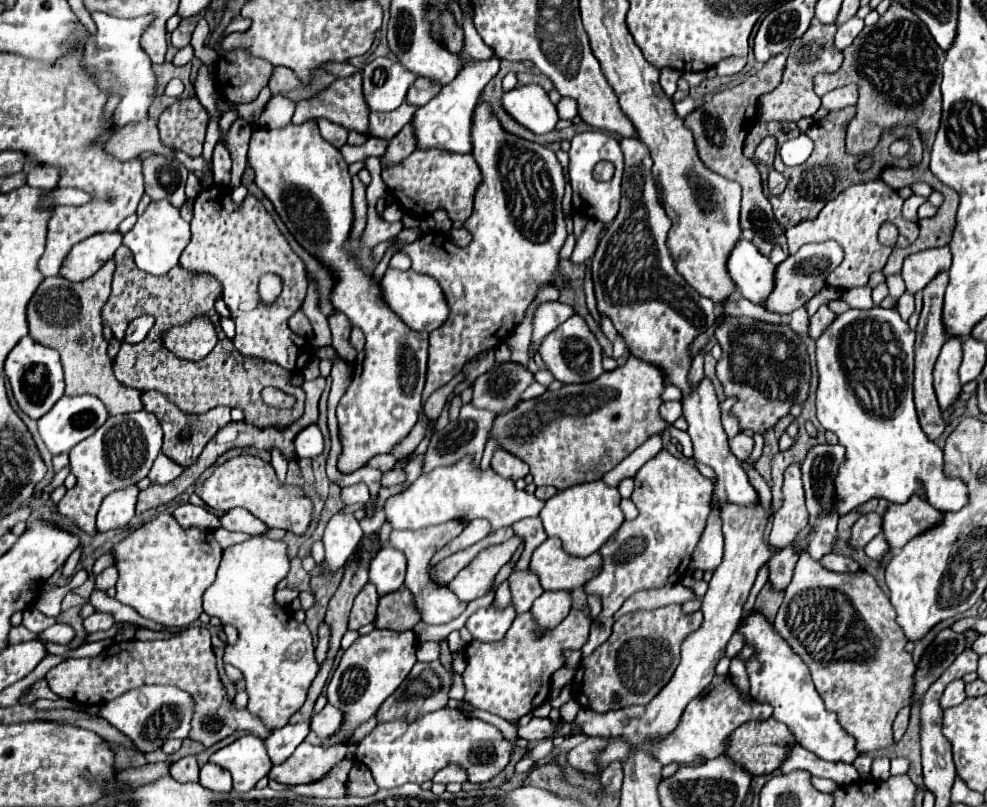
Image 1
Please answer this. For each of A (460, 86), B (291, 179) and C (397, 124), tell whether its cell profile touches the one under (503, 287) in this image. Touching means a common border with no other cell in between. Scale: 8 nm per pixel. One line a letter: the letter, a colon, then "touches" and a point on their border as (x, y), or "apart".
A: touches (470, 126)
B: touches (426, 369)
C: apart

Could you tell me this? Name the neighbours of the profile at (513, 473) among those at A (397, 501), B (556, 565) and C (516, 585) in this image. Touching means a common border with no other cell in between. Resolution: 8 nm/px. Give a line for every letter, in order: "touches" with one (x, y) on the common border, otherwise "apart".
A: touches (501, 475)
B: apart
C: apart

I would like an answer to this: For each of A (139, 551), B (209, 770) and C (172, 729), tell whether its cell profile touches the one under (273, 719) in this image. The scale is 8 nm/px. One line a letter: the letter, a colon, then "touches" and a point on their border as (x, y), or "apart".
A: touches (213, 581)
B: apart
C: apart

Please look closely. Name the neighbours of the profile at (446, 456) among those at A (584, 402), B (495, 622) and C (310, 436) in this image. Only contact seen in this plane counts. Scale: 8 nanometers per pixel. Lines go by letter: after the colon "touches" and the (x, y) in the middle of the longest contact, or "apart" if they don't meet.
A: touches (491, 425)
B: apart
C: apart

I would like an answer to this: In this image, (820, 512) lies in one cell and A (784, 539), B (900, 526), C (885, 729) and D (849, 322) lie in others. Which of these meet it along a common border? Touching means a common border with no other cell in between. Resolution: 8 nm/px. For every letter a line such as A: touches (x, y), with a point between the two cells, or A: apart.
A: touches (804, 494)
B: apart
C: touches (811, 556)
D: touches (837, 476)

